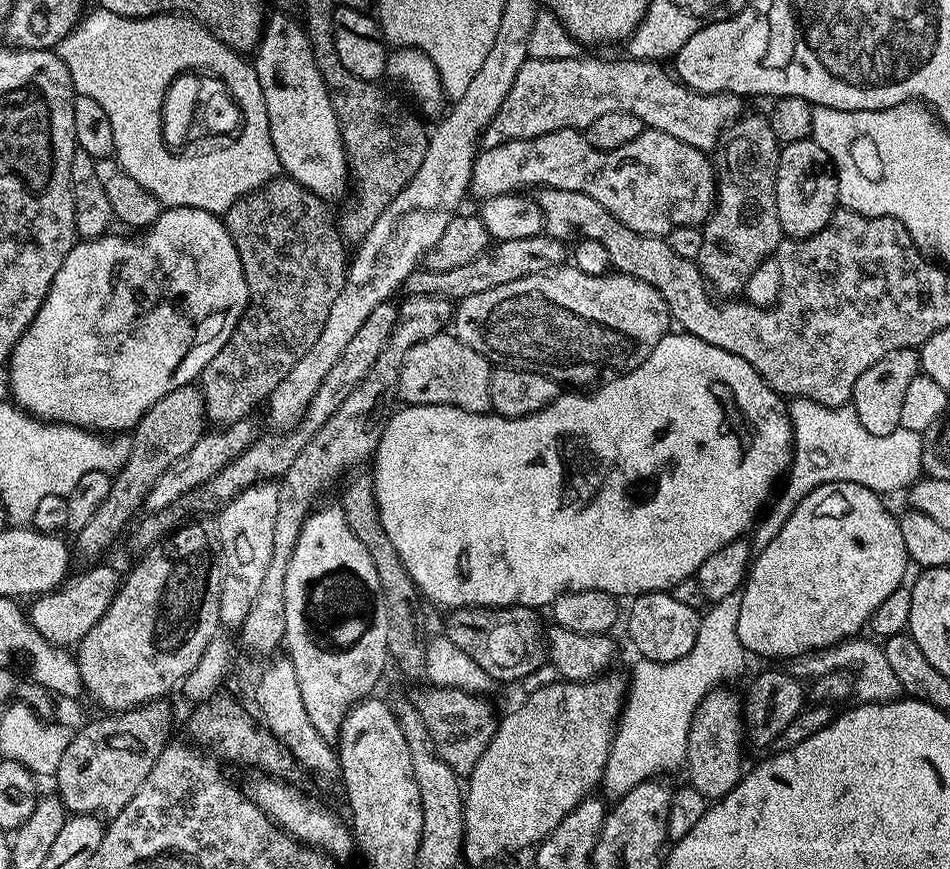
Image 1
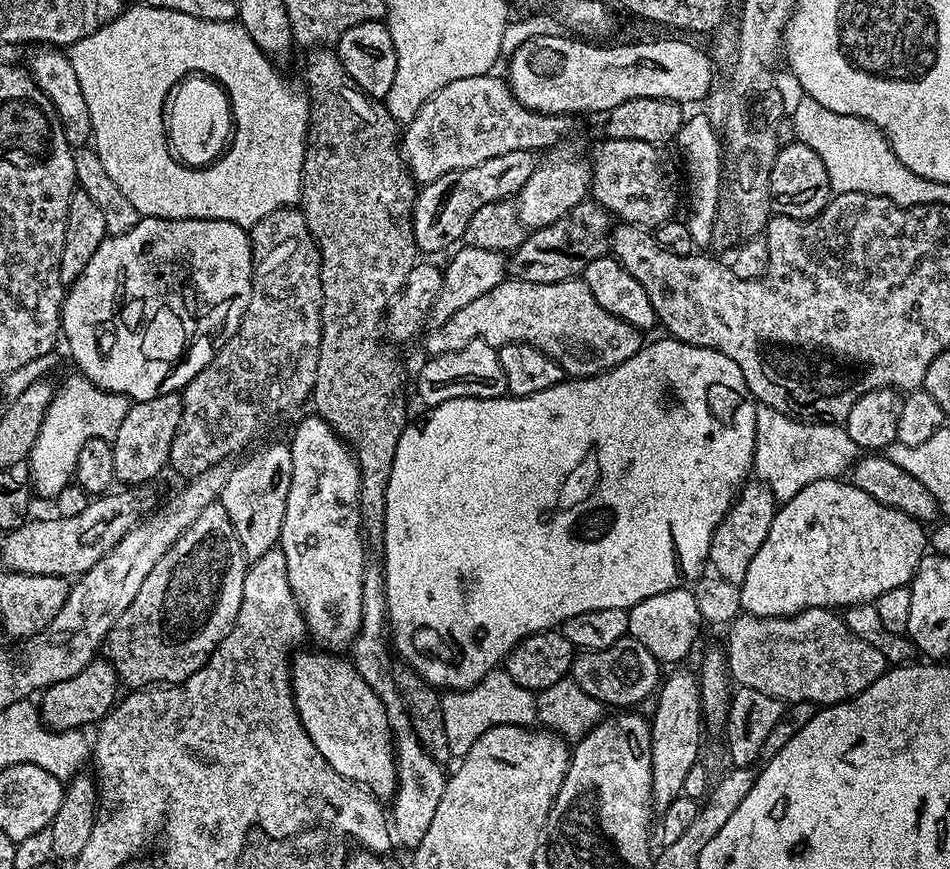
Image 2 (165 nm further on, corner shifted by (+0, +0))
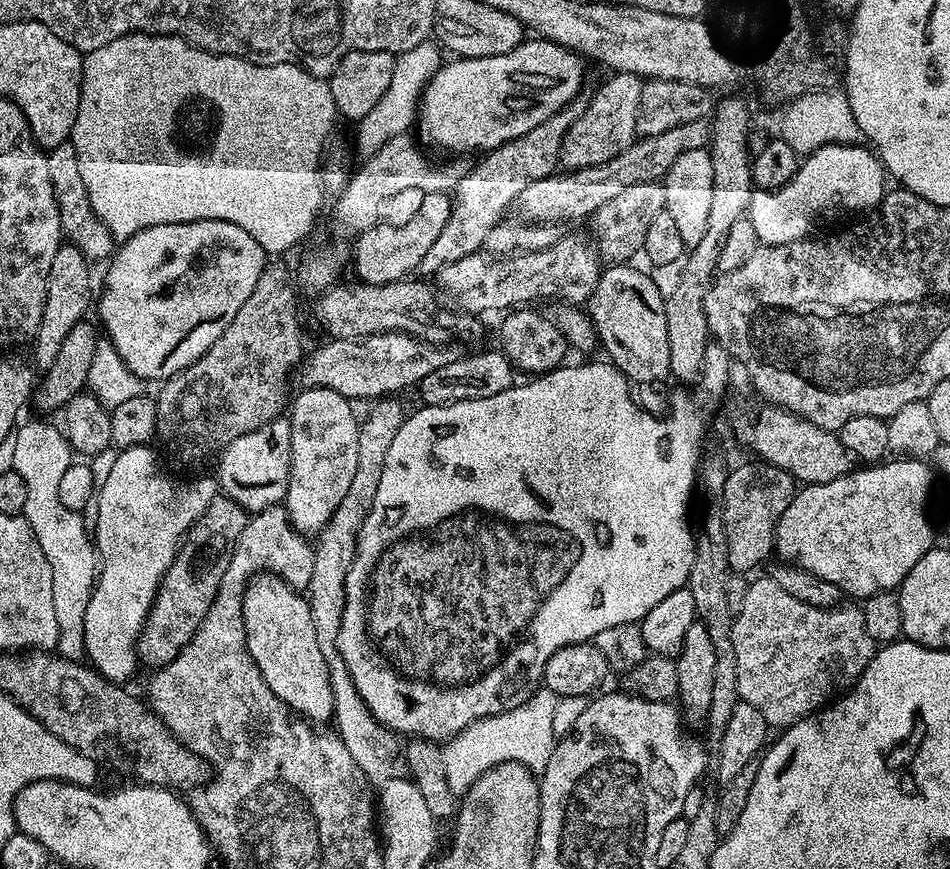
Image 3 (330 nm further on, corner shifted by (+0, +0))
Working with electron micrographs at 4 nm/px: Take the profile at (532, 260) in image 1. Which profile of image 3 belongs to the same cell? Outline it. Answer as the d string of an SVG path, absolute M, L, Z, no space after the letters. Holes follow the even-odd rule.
M660 182L630 186L627 190L620 191L615 198L610 198L610 202L606 202L606 206L602 206L590 220L590 236L601 261L614 265L631 261L631 256L639 257L644 250L650 221L665 211L665 202L666 194L663 183Z

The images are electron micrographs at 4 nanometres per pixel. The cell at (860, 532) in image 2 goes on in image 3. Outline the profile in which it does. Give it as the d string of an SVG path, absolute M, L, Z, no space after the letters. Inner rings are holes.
M888 458L883 462L873 463L871 466L857 467L834 482L803 485L797 491L796 497L790 502L790 506L786 506L786 514L782 514L782 518L778 522L774 545L775 555L781 561L797 564L800 568L810 570L810 574L818 574L818 578L826 578L826 582L834 582L834 586L838 586L845 597L863 598L870 594L899 589L900 583L906 578L906 574L910 574L910 570L914 570L918 558L922 558L922 554L926 554L934 547L932 524L928 521L928 491L932 488L932 472L934 476L933 465L920 458Z

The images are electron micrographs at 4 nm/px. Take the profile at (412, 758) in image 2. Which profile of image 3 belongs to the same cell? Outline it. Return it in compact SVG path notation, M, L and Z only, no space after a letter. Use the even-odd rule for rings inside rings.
M377 399L365 416L363 413L358 434L358 470L350 481L349 493L346 498L342 498L342 506L338 506L328 525L318 533L314 544L314 574L306 589L310 614L314 618L314 630L318 634L318 646L326 658L330 674L334 728L346 750L350 750L350 758L358 762L362 774L366 774L370 782L387 782L403 777L406 772L404 748L401 737L384 724L379 724L372 717L372 712L364 704L364 700L356 693L352 675L340 656L336 639L342 622L346 574L352 565L352 555L356 552L356 539L362 530L362 524L366 522L366 514L370 514L370 506L374 506L374 494L378 494L378 482L382 482L382 466L386 466L390 442L394 442L394 434L398 434L406 419L406 411L404 412L403 406L396 400L399 399Z

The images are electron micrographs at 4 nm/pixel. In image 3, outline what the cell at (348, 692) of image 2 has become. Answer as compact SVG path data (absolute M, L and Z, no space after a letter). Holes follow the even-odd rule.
M266 574L257 577L245 592L244 629L248 649L262 678L266 678L266 686L270 686L270 690L274 690L274 694L278 694L282 702L286 702L293 712L303 716L305 720L309 722L331 721L334 713L330 674L326 666L326 658L318 646L318 634L314 630L314 618L310 614L308 600L279 576Z

